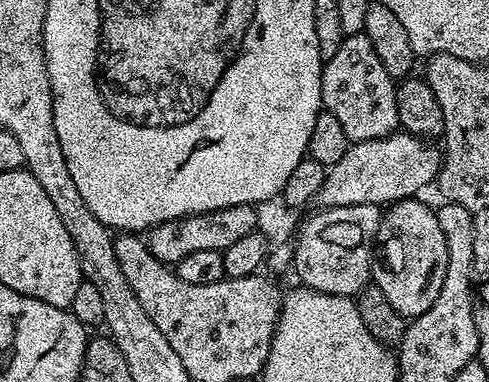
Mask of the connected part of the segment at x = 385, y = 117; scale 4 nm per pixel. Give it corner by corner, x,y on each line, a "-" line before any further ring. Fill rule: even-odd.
365,33
345,36
340,49
336,49
336,53
332,53
332,57
323,62
322,106
328,113
332,113
332,117
336,117
336,121
340,121
351,144
383,139
399,130
396,80
388,73
388,69
384,69
380,57
376,57
376,49
372,49
372,41
368,41

